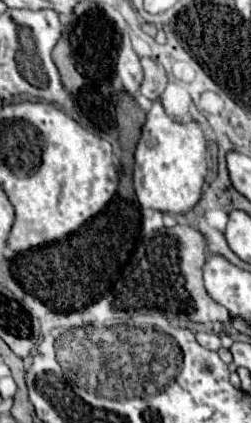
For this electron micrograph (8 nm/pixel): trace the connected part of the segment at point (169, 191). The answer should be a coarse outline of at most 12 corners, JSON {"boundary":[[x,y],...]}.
{"boundary":[[156,99],[136,147],[142,209],[188,213],[208,151]]}

